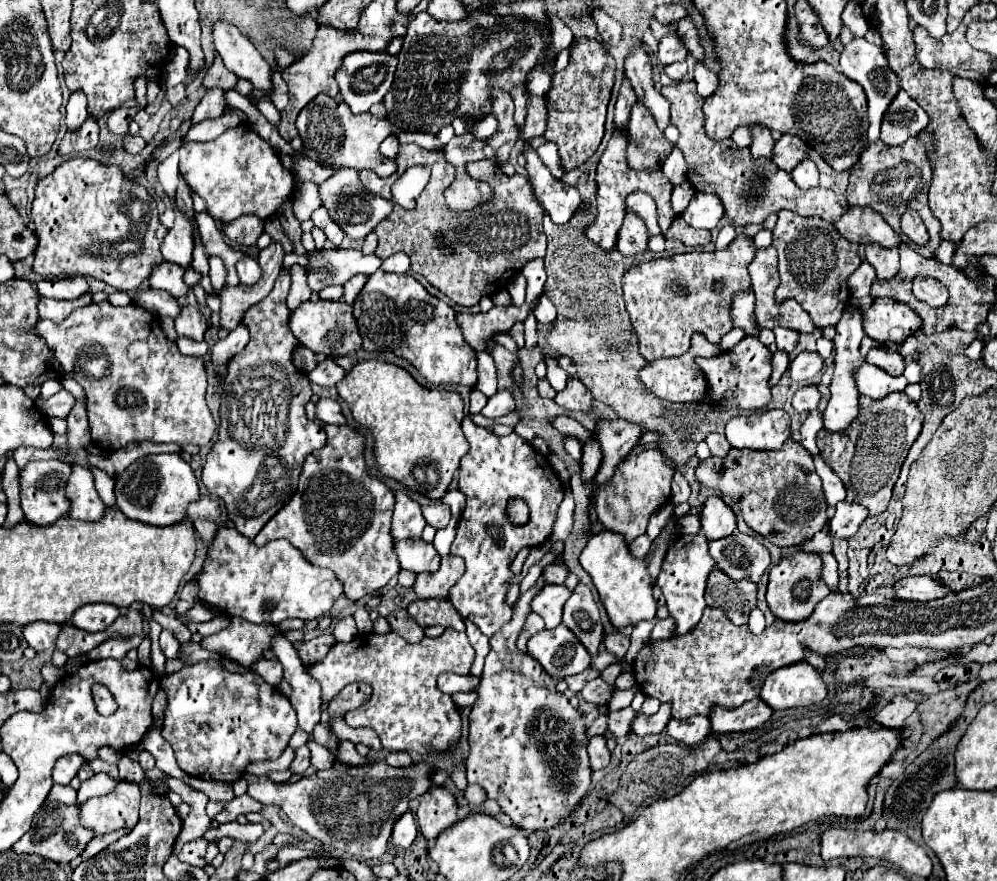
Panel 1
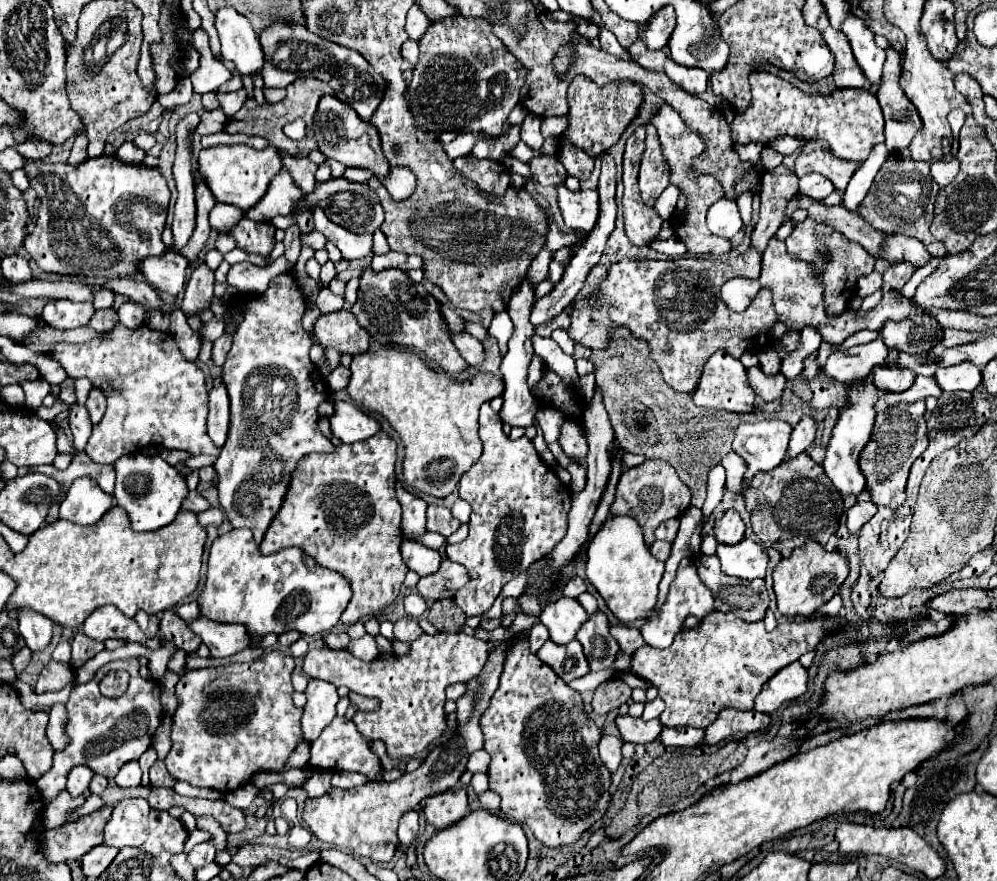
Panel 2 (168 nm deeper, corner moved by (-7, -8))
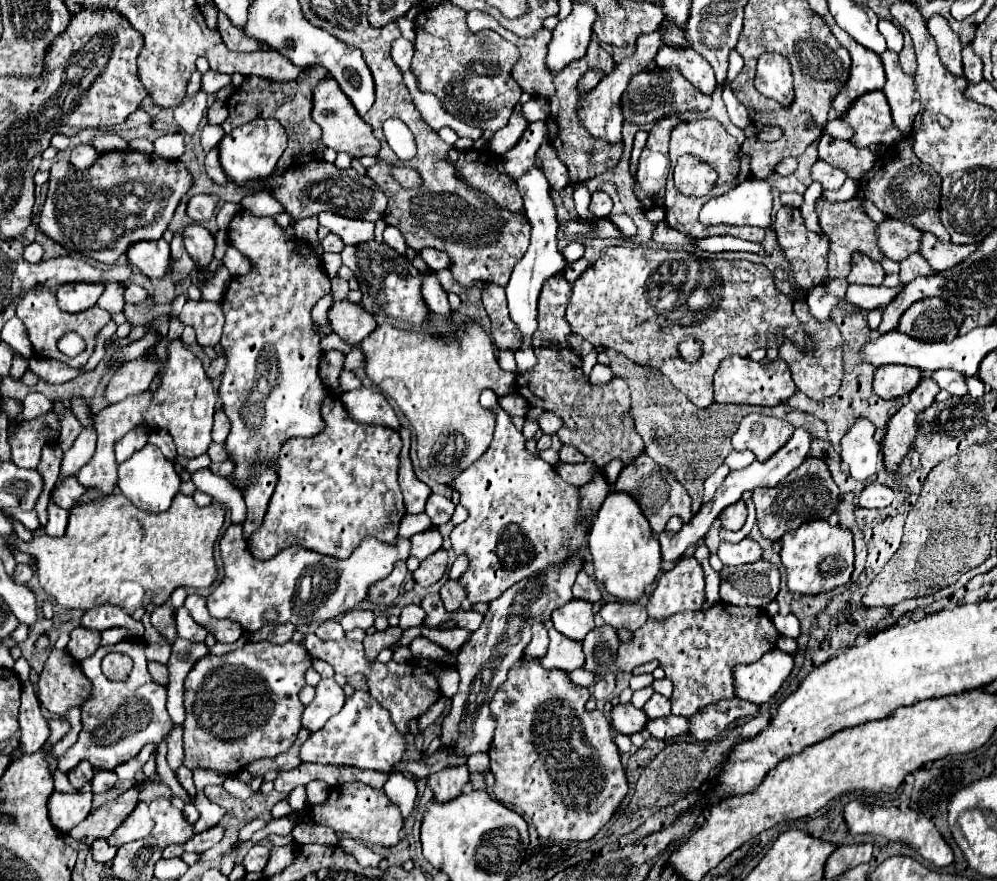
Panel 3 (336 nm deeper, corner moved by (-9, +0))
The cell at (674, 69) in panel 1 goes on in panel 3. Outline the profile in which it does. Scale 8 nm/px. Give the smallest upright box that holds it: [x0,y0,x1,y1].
[655,47,717,95]

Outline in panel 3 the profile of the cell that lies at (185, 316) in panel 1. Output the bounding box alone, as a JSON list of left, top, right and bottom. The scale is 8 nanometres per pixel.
[183,223,215,267]

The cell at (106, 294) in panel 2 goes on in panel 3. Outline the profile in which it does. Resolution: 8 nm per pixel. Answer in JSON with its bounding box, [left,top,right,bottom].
[125,285,149,303]

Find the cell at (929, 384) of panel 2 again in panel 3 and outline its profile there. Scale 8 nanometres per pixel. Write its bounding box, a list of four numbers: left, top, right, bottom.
[929,369,969,397]

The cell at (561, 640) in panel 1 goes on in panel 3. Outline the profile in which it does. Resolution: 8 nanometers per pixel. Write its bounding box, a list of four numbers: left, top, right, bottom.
[541,629,585,671]

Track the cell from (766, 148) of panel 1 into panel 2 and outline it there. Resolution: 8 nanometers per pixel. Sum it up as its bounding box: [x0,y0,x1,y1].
[569,165,799,393]

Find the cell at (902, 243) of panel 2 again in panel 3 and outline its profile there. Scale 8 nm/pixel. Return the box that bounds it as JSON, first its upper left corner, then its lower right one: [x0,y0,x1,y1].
[919,233,977,271]

